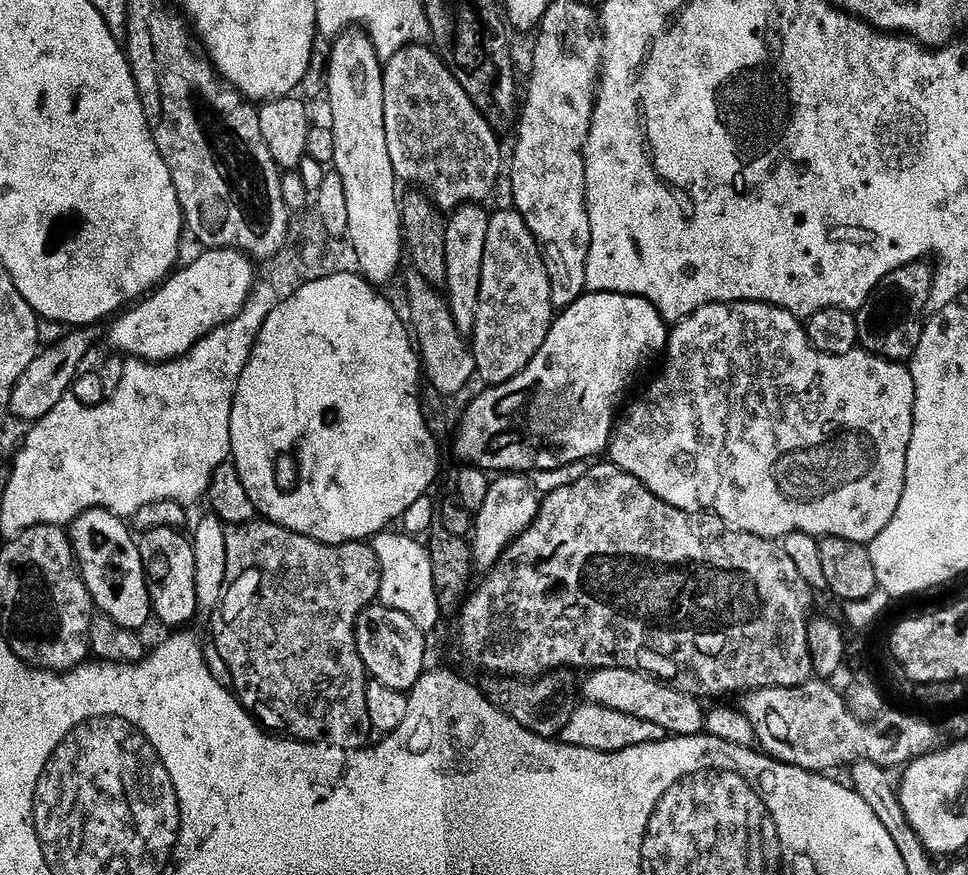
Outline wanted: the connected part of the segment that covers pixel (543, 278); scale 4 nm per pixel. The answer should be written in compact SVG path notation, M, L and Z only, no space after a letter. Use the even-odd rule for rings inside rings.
M509 210L509 212L495 212L493 211L489 218L489 229L486 233L486 248L485 248L485 258L482 259L482 276L481 276L481 293L478 294L478 308L477 308L477 318L474 322L474 328L470 335L470 349L473 354L474 359L476 360L476 376L479 377L481 380L484 379L483 382L485 385L491 386L493 384L505 384L507 380L510 378L514 378L516 375L519 374L519 372L524 369L525 366L528 365L528 363L531 362L531 360L534 358L534 354L538 354L538 350L542 346L542 342L546 342L546 334L550 329L552 329L552 322L554 319L554 309L552 307L552 291L550 290L550 278L546 274L546 266L544 265L544 259L542 258L542 254L540 253L540 247L536 245L536 239L534 238L534 234L530 234L530 230L526 226L526 222L522 218L522 214L520 212L517 212L515 210Z

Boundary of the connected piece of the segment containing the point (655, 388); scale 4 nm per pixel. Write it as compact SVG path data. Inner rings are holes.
M759 302L702 306L669 331L663 360L660 377L645 390L641 400L633 402L625 416L623 413L622 418L617 419L607 451L611 463L638 478L638 482L662 498L662 502L683 512L711 513L740 532L764 536L768 540L801 532L817 538L833 536L867 546L890 526L890 518L898 514L898 502L902 502L902 490L906 486L906 454L910 450L914 426L914 378L903 363L884 360L863 350L841 356L822 354L812 347L805 325L797 317L784 308Z

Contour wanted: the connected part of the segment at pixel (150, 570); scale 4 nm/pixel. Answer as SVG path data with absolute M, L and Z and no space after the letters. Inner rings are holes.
M152 528L138 540L144 575L148 578L148 593L152 599L155 619L169 624L176 630L188 623L198 613L196 602L196 571L194 570L194 550L187 535L172 528Z

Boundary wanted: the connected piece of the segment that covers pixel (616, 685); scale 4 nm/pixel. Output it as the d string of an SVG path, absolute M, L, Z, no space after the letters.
M602 668L589 676L592 677L582 684L583 699L589 704L642 718L642 722L654 722L654 726L662 726L664 733L672 736L699 736L705 731L706 708L700 705L703 703L695 696L679 692L670 684L628 668Z

